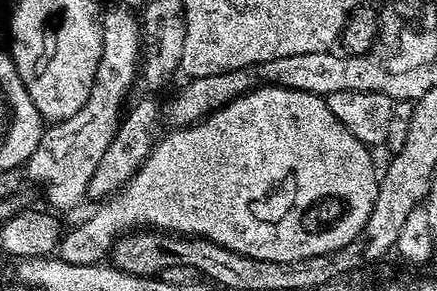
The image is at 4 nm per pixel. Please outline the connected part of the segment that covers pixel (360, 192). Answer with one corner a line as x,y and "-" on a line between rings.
260,85
250,93
238,95
231,103
218,107
206,119
192,123
190,127
171,129
163,140
152,146
147,160
137,169
135,176
114,195
108,195
98,204
99,207
84,223
79,223
71,232
64,234
57,248
58,258
69,265
89,265
99,263
110,252
116,239
126,235
128,231
151,228
164,233
174,233
184,237
208,239
225,249
233,249
233,253
241,253
245,257
257,257
257,261
301,261
301,257
317,257
317,253
333,253
333,249
341,249
341,245
349,245
365,229
369,217
375,208
379,192
380,176
375,175
375,163
371,160
372,152
366,143
357,141
333,113
329,113
326,98
310,95
304,91
294,91
288,87
272,87

